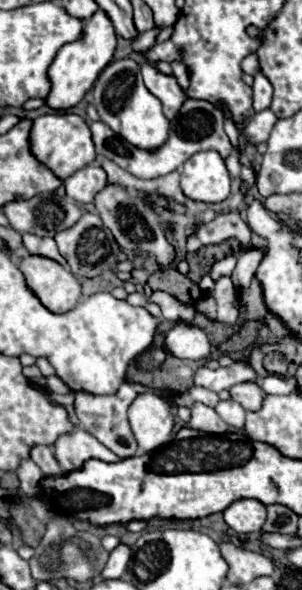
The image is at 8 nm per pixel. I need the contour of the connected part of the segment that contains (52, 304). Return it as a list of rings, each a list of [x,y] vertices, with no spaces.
[[[30,254],[20,262],[20,270],[26,276],[26,284],[50,312],[64,314],[80,300],[78,278],[56,260]]]

